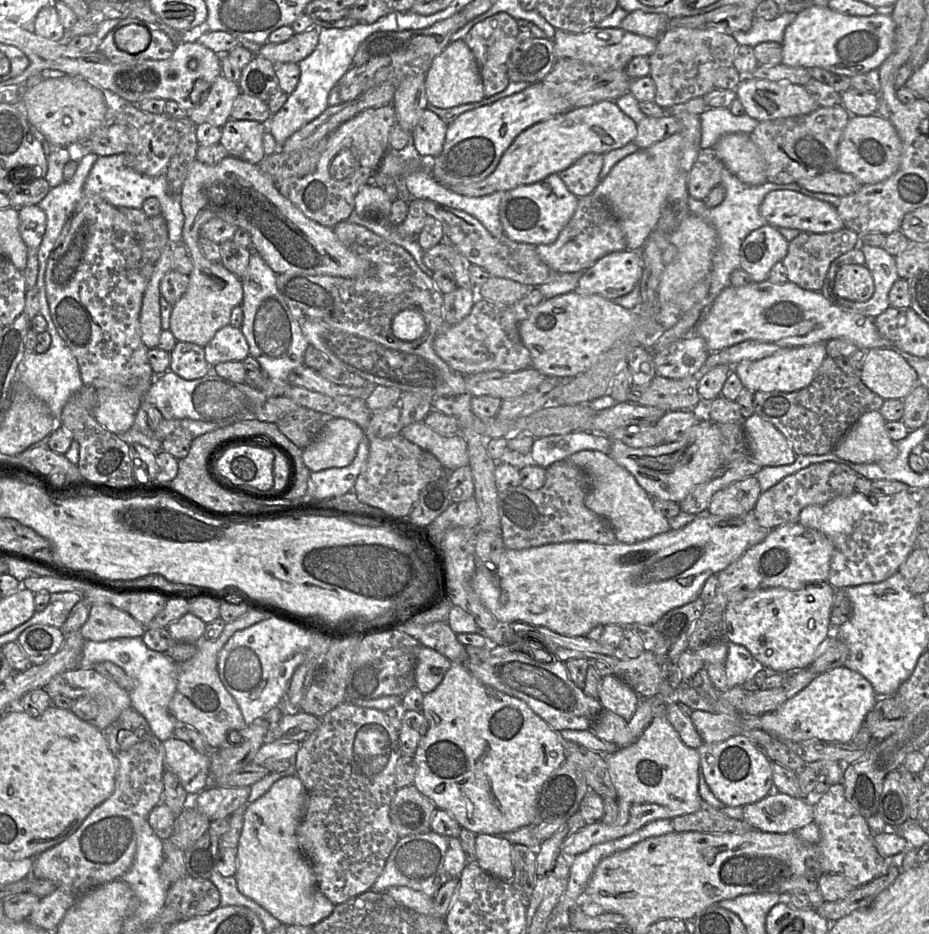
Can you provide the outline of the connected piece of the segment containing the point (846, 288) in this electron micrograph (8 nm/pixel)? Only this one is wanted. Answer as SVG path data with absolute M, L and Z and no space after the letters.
M847 264L837 272L835 292L853 302L866 302L874 294L874 279L865 265Z

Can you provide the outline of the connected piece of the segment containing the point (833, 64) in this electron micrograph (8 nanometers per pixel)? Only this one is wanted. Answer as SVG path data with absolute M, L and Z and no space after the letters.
M812 6L796 14L794 21L784 32L781 63L790 67L819 67L832 74L853 77L879 69L893 49L895 23L887 11L877 11L872 16L851 16L833 10L827 6Z

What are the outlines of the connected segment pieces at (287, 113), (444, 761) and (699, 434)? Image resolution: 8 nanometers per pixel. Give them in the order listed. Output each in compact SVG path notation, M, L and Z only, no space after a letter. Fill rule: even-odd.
M390 11L372 24L357 23L349 28L319 28L319 40L315 50L298 63L300 79L296 89L288 95L283 107L267 124L268 131L274 136L278 149L295 132L321 115L328 107L331 89L339 82L347 70L352 67L353 57L362 41L375 32L397 31L397 11Z
M452 663L441 683L424 695L422 713L429 728L413 755L416 764L413 785L418 791L476 835L501 835L531 826L544 783L566 760L559 733L524 701L481 683L457 663Z
M706 415L700 417L702 420L675 442L654 447L631 448L622 441L615 440L612 441L609 456L628 470L651 497L679 503L694 487L707 482L723 465L720 458L723 437L719 424L707 419Z

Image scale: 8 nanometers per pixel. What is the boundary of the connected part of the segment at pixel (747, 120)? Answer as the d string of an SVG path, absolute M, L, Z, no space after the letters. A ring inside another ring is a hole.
M707 108L701 115L701 148L713 148L726 134L750 134L760 123L746 113L735 116L729 108Z

